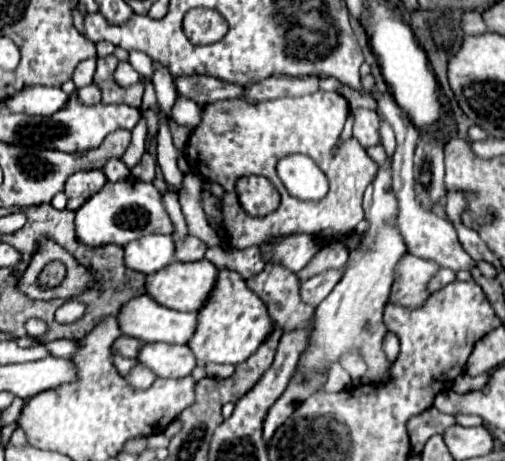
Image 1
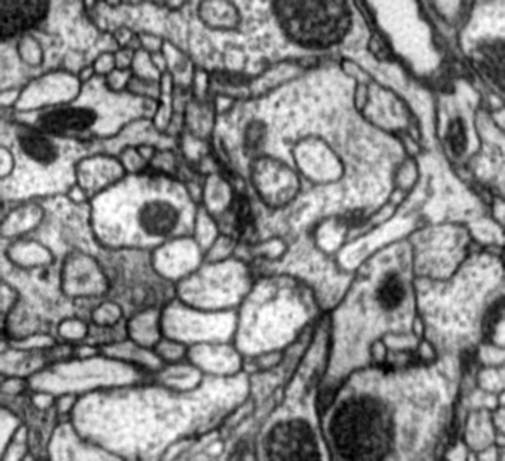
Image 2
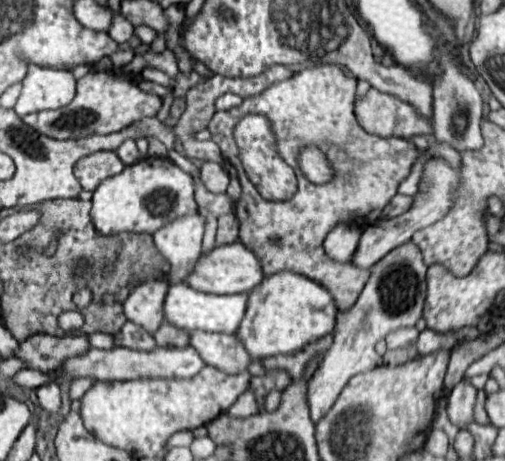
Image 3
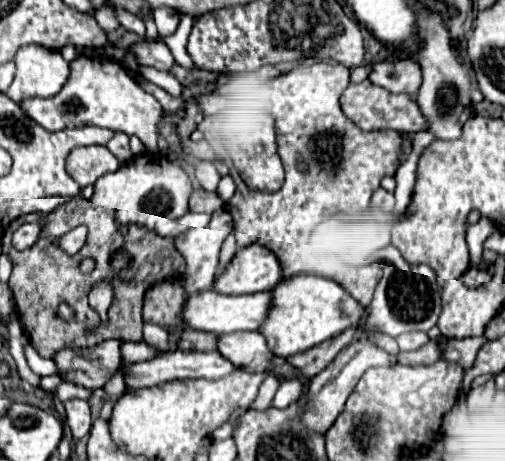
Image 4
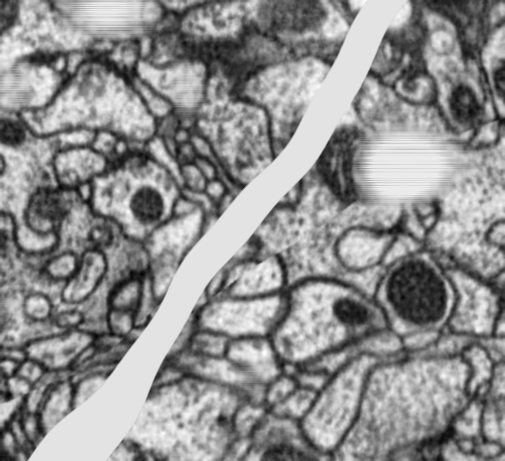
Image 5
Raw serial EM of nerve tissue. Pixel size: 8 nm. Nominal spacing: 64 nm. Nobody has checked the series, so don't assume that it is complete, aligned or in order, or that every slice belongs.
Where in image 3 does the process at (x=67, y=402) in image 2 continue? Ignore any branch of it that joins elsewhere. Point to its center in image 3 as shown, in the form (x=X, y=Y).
(x=79, y=387)

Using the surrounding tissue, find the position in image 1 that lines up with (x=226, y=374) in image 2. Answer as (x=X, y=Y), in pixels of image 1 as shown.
(x=180, y=378)

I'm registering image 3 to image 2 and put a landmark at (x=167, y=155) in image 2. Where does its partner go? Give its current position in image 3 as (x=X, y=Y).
(x=165, y=143)

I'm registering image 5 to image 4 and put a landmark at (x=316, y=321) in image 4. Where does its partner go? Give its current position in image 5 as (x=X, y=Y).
(x=318, y=324)

